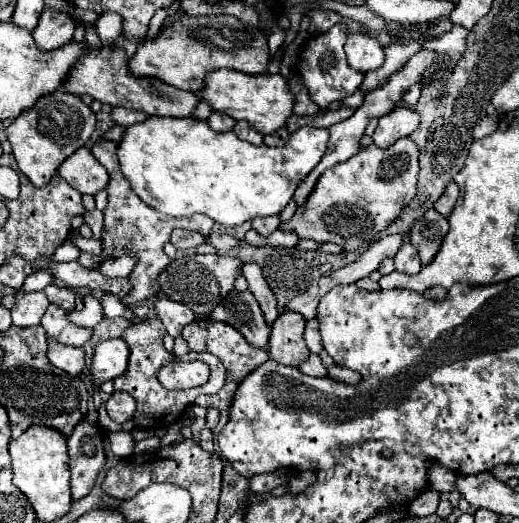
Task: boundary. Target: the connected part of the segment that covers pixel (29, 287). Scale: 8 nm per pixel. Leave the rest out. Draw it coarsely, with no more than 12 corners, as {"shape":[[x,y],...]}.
{"shape":[[34,272],[20,292],[44,290],[54,282],[50,272]]}

